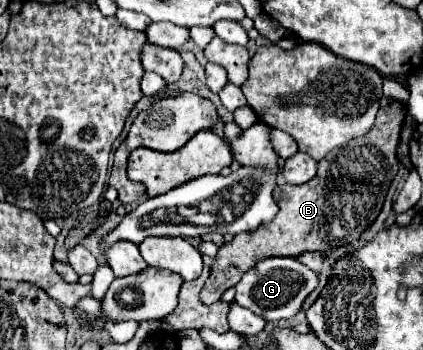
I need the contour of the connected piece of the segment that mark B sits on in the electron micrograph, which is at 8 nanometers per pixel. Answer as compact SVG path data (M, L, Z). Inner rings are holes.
M382 97L374 127L364 137L328 153L328 157L318 163L318 173L312 181L302 185L278 185L274 189L274 197L280 207L278 215L270 223L260 225L250 233L240 233L230 243L222 245L222 251L216 255L212 265L212 277L202 289L202 301L218 301L222 293L236 285L260 259L284 255L296 257L306 251L324 251L356 241L360 233L378 217L388 187L398 173L396 149L406 113L406 103Z

